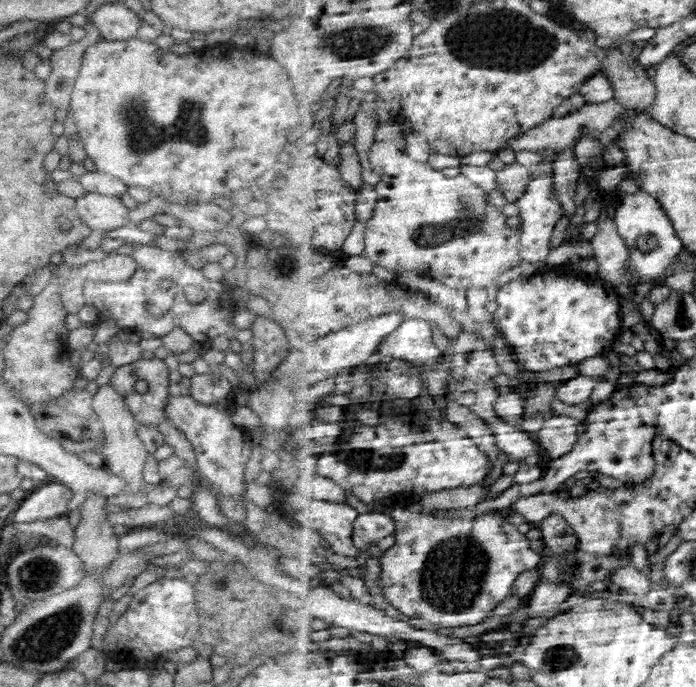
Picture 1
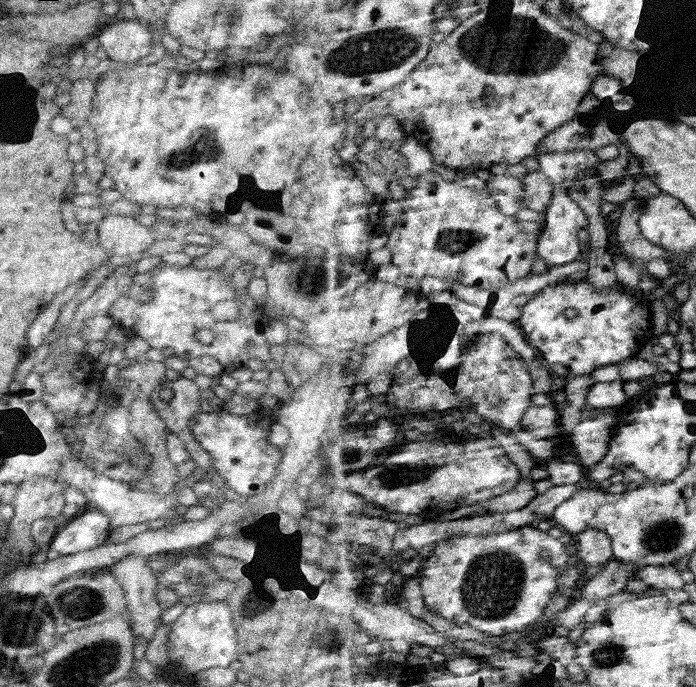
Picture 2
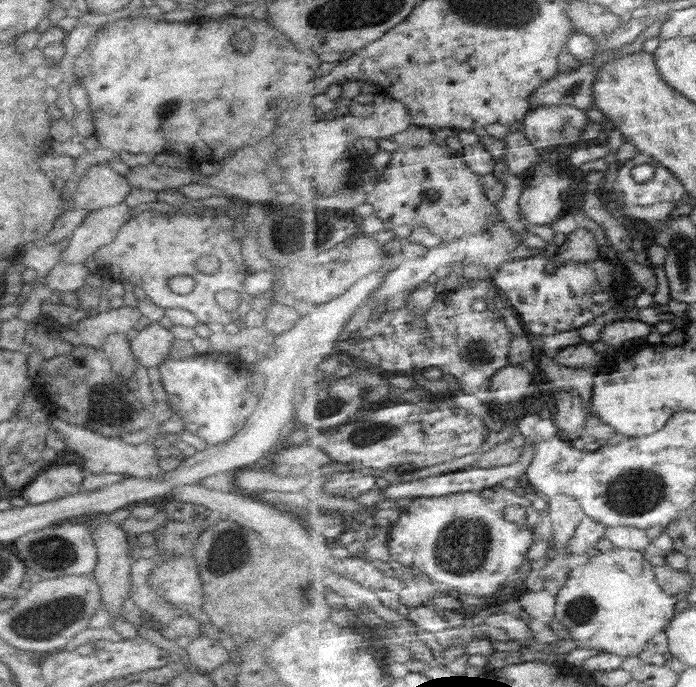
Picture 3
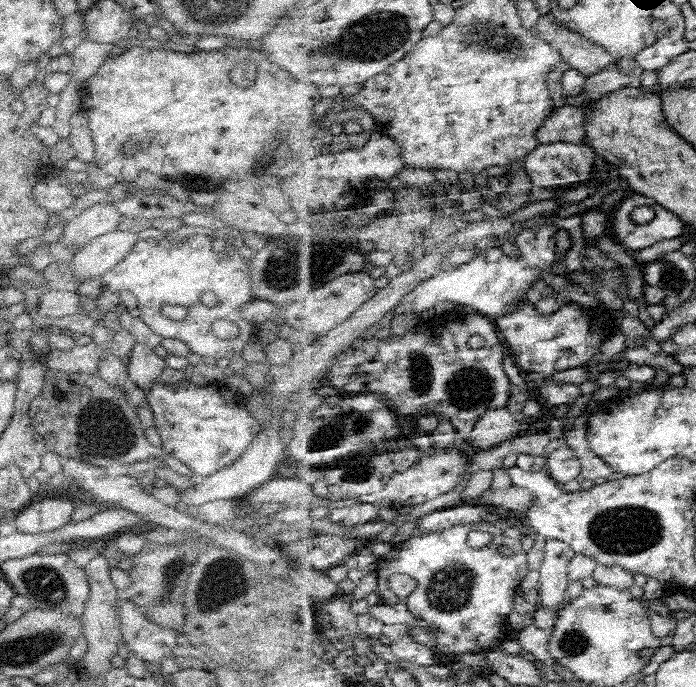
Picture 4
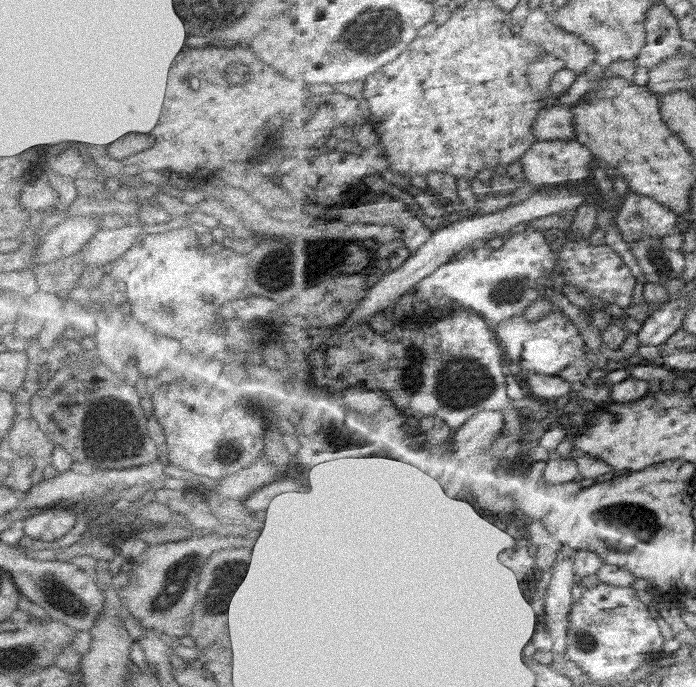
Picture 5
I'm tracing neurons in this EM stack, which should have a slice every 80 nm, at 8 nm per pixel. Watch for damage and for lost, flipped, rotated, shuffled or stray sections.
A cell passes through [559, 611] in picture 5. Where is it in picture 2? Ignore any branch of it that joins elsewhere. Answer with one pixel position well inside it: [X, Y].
[595, 548]

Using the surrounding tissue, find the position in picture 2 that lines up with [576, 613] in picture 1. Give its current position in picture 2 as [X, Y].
[617, 614]

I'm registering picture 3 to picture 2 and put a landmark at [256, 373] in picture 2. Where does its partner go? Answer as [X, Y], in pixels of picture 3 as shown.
[231, 324]

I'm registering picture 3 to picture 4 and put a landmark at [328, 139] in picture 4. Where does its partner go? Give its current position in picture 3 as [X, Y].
[328, 106]

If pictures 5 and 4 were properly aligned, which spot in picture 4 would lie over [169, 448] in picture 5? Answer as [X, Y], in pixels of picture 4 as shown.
[163, 446]

